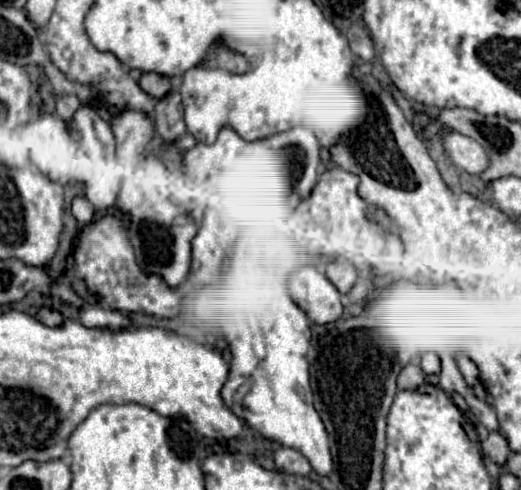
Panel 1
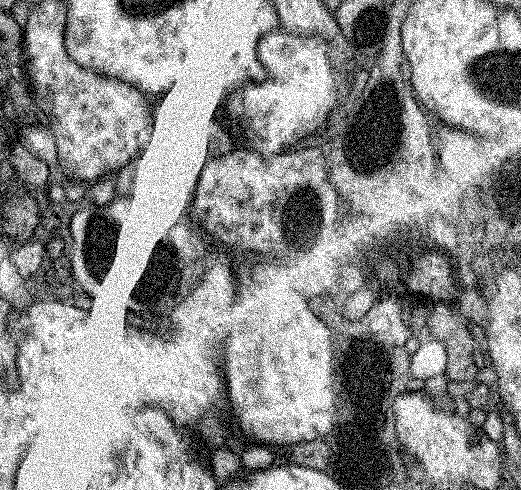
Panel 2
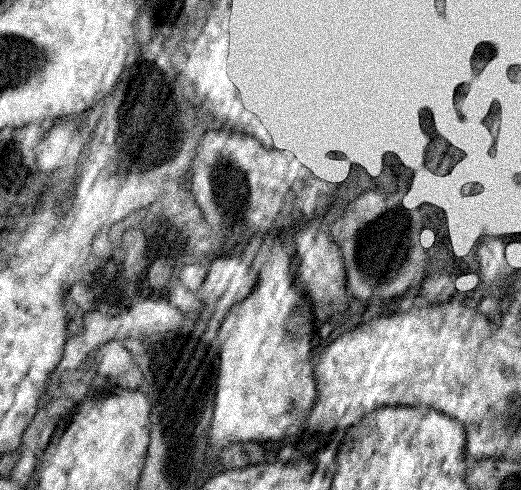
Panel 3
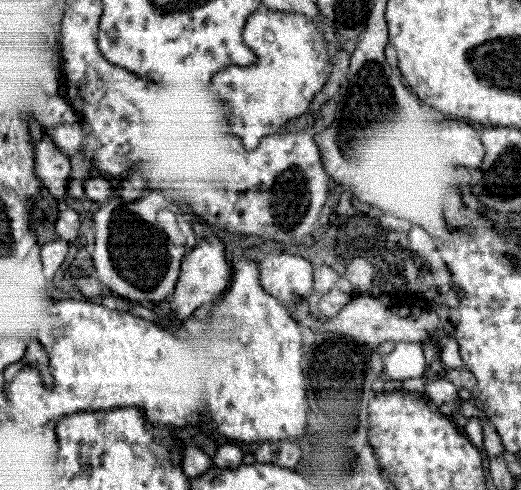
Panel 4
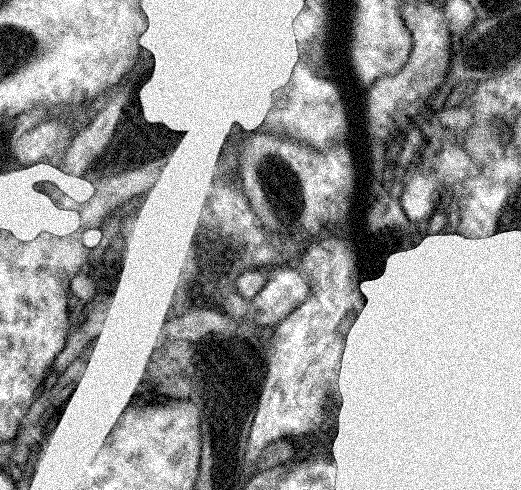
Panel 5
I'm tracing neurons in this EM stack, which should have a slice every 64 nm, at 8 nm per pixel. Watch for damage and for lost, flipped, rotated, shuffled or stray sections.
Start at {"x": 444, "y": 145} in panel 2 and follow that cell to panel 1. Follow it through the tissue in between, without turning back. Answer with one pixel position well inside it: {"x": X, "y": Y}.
{"x": 465, "y": 152}

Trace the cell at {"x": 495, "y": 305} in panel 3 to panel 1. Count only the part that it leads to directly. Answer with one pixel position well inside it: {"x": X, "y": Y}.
{"x": 51, "y": 319}

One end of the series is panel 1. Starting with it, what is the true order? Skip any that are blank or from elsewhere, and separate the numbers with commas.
1, 5, 3, 4, 2

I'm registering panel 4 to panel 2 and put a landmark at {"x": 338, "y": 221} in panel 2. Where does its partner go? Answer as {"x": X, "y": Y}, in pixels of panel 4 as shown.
{"x": 327, "y": 205}

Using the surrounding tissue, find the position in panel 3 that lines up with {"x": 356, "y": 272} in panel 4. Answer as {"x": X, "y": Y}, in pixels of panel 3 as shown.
{"x": 164, "y": 272}

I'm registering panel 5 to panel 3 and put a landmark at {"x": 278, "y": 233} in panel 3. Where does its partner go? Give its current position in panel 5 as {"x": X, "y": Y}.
{"x": 338, "y": 241}

